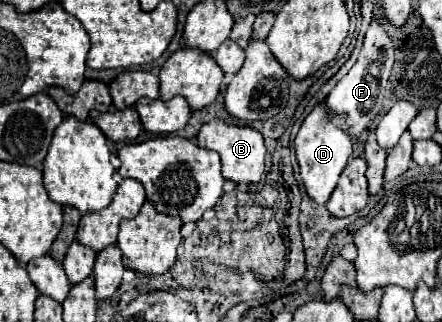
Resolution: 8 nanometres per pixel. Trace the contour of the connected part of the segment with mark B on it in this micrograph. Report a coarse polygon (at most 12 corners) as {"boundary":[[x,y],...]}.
{"boundary":[[209,121],[197,145],[221,155],[221,175],[255,185],[265,145],[251,127]]}

